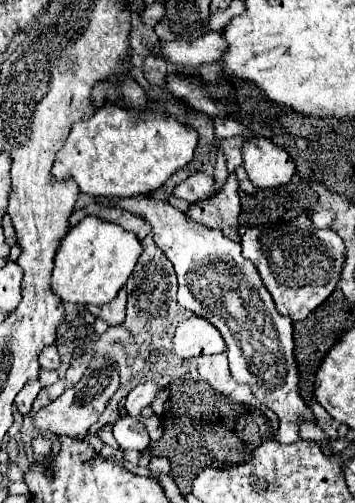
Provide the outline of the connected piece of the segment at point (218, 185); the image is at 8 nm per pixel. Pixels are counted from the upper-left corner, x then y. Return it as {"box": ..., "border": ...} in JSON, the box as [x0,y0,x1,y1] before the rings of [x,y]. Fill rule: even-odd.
{"box":[213,146,229,194],"border":[[[217,146],[217,162],[215,162],[215,174],[213,174],[213,180],[215,180],[213,194],[217,194],[217,192],[223,188],[223,184],[225,184],[225,180],[227,180],[227,176],[229,176],[229,172],[227,172],[225,154],[223,154],[223,152],[219,150],[219,146]]]}

